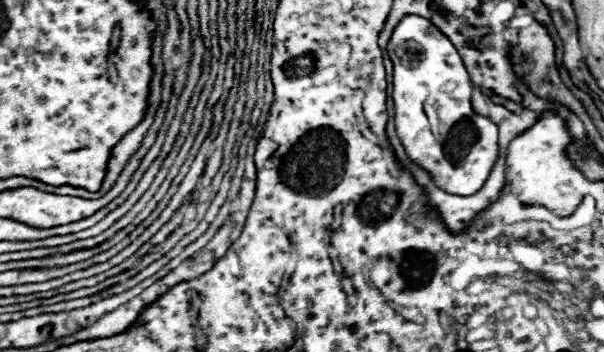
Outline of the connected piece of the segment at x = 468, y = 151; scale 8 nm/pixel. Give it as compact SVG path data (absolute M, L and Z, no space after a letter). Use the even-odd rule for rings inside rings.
M404 16L388 42L388 56L394 64L394 122L406 156L426 170L440 190L456 196L476 194L484 186L494 162L498 160L498 126L490 118L478 116L474 110L464 120L456 116L458 110L454 100L458 102L456 96L460 95L472 96L472 82L454 44L430 20L422 16ZM432 114L438 118L436 132L432 132Z

